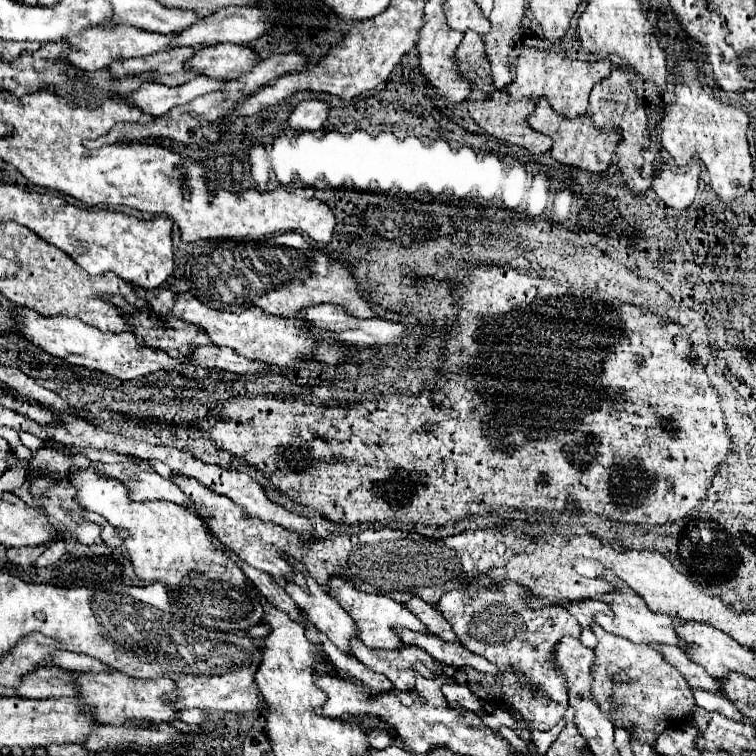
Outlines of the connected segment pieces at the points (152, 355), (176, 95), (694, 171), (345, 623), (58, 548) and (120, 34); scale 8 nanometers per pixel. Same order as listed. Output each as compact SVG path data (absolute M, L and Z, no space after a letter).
M16 307L16 311L18 315L22 315L22 335L30 339L34 345L42 347L50 355L62 357L74 365L104 371L112 377L118 377L120 381L138 379L156 371L176 371L188 379L202 379L212 371L208 367L194 365L188 357L170 357L162 349L140 345L134 333L110 333L110 331L104 333L96 327L82 323L76 317L42 317L26 307Z
M196 77L180 87L166 87L160 83L144 83L126 101L132 105L138 105L144 113L160 117L176 105L184 105L200 95L220 89L224 83L226 81L222 81L222 79L210 79L210 77Z
M644 149L644 177L652 177L652 187L658 197L674 209L686 209L694 203L694 195L700 179L700 165L676 167L676 163L668 157L662 157L656 149Z
M308 579L308 591L296 587L294 583L286 583L284 589L290 595L290 599L316 625L318 631L322 631L342 653L352 655L350 641L358 637L358 631L354 619L340 607L340 603L334 597L322 591L322 587L314 583L314 579Z
M64 541L52 543L52 545L48 545L48 549L38 557L36 567L48 567L48 565L54 565L64 553L66 553L66 543L64 543Z
M114 25L114 31L90 31L90 35L78 35L78 39L66 39L66 43L72 47L68 59L72 65L86 69L86 71L98 71L102 67L108 67L114 61L126 61L132 57L146 57L154 55L160 51L170 51L172 49L172 39L178 33L150 33L142 31L138 27L128 27L128 25Z

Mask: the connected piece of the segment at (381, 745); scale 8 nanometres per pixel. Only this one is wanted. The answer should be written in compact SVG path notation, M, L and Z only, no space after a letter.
M378 727L378 729L372 729L372 731L370 731L370 745L372 745L374 749L386 749L386 747L390 747L392 743L394 743L394 735L392 735L390 729Z

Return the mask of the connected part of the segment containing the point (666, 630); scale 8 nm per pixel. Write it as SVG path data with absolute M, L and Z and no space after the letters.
M622 583L618 585L616 591L612 591L610 595L606 595L606 601L610 601L610 607L614 609L614 619L608 615L596 615L596 623L604 629L610 631L614 635L626 637L632 643L642 643L642 645L674 645L684 649L686 641L676 633L674 629L674 621L670 615L664 613L654 613L646 607L646 603L642 599L638 599L638 595L630 593L628 587L622 587Z

